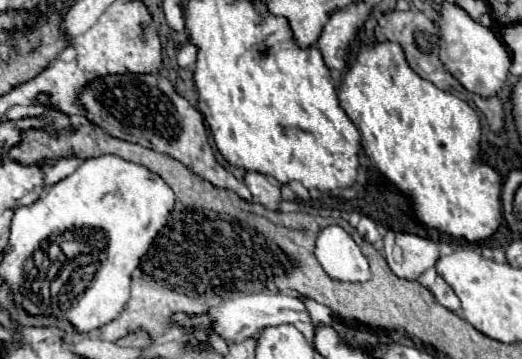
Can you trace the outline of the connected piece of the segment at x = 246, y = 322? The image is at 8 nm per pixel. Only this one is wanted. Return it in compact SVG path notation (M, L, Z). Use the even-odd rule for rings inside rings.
M266 292L266 294L242 294L242 296L234 296L230 300L224 300L218 306L212 306L206 314L196 316L196 318L190 318L190 316L184 316L184 314L176 314L174 316L174 322L178 326L184 326L184 328L212 324L214 332L218 332L224 340L238 342L238 340L246 340L250 336L256 336L258 330L268 328L268 326L296 324L296 322L312 322L312 318L310 318L308 308L304 306L304 302L298 296L280 294L280 292L278 294Z

